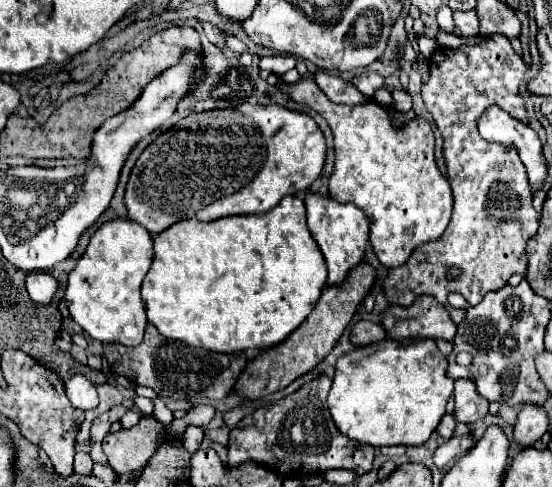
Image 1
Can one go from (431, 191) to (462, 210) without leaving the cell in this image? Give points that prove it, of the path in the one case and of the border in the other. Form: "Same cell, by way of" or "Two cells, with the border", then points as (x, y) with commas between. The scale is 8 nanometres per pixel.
Two cells, with the border (416, 246), (419, 246), (421, 243), (436, 241), (441, 237), (449, 224), (453, 210), (453, 196), (449, 180), (446, 176)

